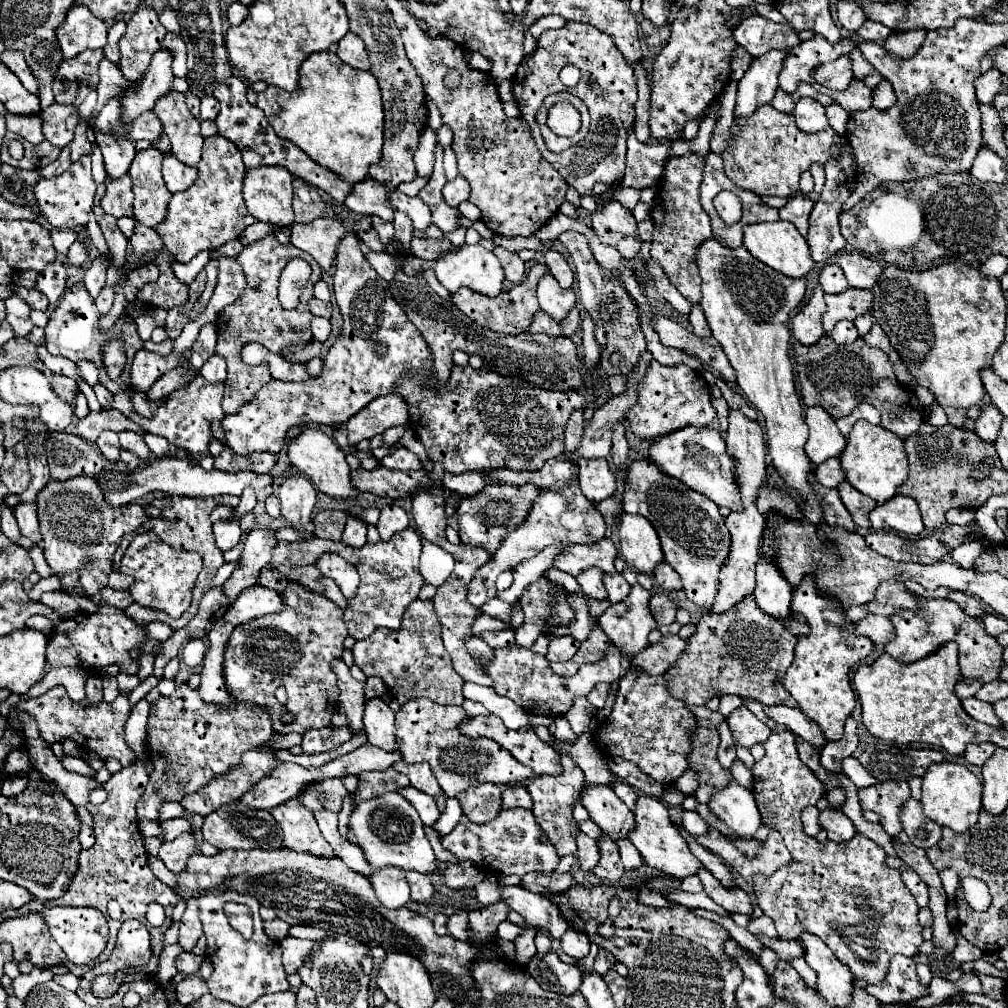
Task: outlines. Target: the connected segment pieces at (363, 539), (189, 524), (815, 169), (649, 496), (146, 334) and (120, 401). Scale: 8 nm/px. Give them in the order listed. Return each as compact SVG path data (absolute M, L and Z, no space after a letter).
M349 515L343 531L343 543L351 547L363 547L367 543L367 525L361 519Z
M171 497L171 507L165 507L161 509L159 517L151 517L147 519L143 525L141 525L141 531L153 531L163 543L167 543L169 547L173 549L181 549L181 551L195 551L203 557L203 573L201 573L201 579L203 581L196 581L195 591L193 591L193 601L191 601L191 607L179 617L179 619L171 619L167 617L165 613L159 613L155 609L143 609L143 613L125 613L127 617L131 617L137 625L149 625L153 621L161 621L165 625L169 625L173 631L185 627L197 613L197 605L199 605L199 599L203 597L205 591L209 591L211 587L211 581L217 573L217 569L223 565L223 553L217 549L215 545L215 539L213 539L213 523L209 519L211 511L219 505L217 499L201 499L201 497Z
M818 163L813 164L809 171L814 180L814 191L817 195L821 195L821 191L823 191L823 183L825 183L825 171L823 171L821 164Z
M637 459L629 463L621 503L625 513L637 513L651 521L659 535L665 561L679 573L687 597L695 605L711 609L715 593L719 591L717 573L731 543L725 519L719 515L719 507L705 495L683 485L679 479L673 479L657 469L651 459Z
M143 313L143 315L139 315L139 317L135 319L135 323L137 323L139 337L141 337L143 341L149 341L149 339L151 339L151 331L155 329L155 321L151 319L151 315Z
M201 375L191 381L191 385L177 389L175 393L171 393L159 407L155 407L155 415L151 419L145 419L137 413L131 413L131 401L125 399L125 393L115 395L113 405L115 409L123 411L127 417L131 417L137 425L145 427L145 431L153 433L153 435L161 435L165 437L171 445L175 447L185 447L189 451L189 455L201 457L207 453L209 447L209 439L213 437L211 433L211 419L219 417L223 419L222 398L224 394L224 383L209 383Z

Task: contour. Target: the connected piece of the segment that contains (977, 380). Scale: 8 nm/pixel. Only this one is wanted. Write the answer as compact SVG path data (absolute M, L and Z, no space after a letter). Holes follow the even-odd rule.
M945 263L927 271L903 271L895 265L887 265L871 291L873 319L887 333L901 361L915 377L915 383L933 391L943 409L967 409L979 405L985 395L979 371L983 367L991 367L991 359L997 347L1003 343L1005 331L1007 303L999 281L995 277L981 275L979 269L965 263ZM919 293L925 297L925 309L919 309Z

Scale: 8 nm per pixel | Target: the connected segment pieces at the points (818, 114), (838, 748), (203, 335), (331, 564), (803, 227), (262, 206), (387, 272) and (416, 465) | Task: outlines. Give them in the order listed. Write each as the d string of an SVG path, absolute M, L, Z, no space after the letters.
M801 97L793 109L793 115L795 115L797 127L805 133L817 133L829 127L825 107L811 97Z
M853 717L847 719L845 723L845 735L841 741L835 741L835 743L825 743L823 751L821 751L821 767L827 769L829 773L843 773L841 769L841 761L845 757L851 757L857 749L857 721Z
M209 323L201 329L195 345L191 347L193 355L191 355L191 365L199 371L203 367L203 363L215 353L215 343L217 343L217 329L215 329L215 323Z
M327 553L327 555L319 557L317 567L325 577L333 579L339 585L341 593L347 599L355 597L357 587L359 587L359 573L351 563L347 563L343 557L339 557L335 553Z
M795 193L795 197L789 197L787 203L779 209L779 219L791 221L799 233L805 237L807 235L807 225L809 225L809 213L813 209L813 201L805 193Z
M247 169L243 183L243 199L249 213L257 221L279 227L293 225L293 175L287 169Z
M369 251L369 253L365 253L365 259L367 259L367 263L369 263L385 281L393 281L395 271L397 271L397 267L395 267L395 257L393 257L393 255Z
M397 449L393 455L387 455L381 459L381 465L383 467L389 467L389 469L395 469L395 471L417 471L421 469L421 461L415 453L411 453L409 449Z

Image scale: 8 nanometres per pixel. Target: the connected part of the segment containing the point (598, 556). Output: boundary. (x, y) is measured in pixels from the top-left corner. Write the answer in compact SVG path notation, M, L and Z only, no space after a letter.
M601 539L595 545L567 545L553 559L553 567L573 577L589 567L597 567L603 573L615 573L613 567L615 557L617 557L615 543L611 539Z

